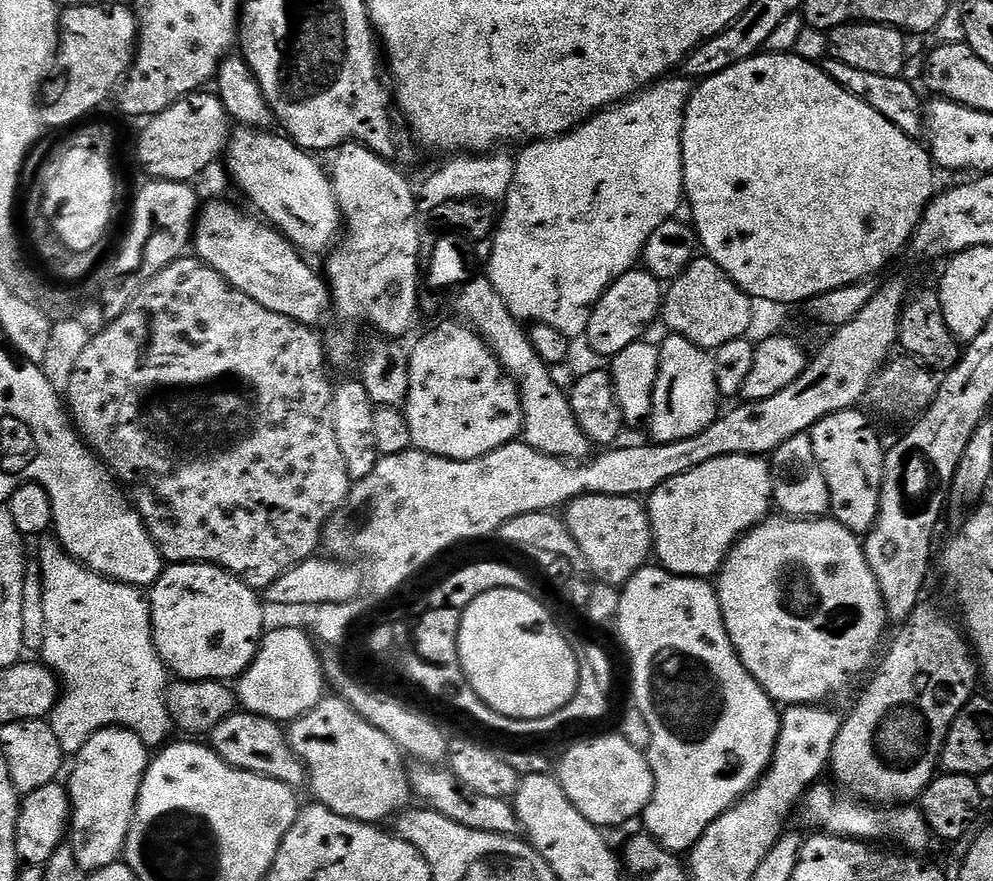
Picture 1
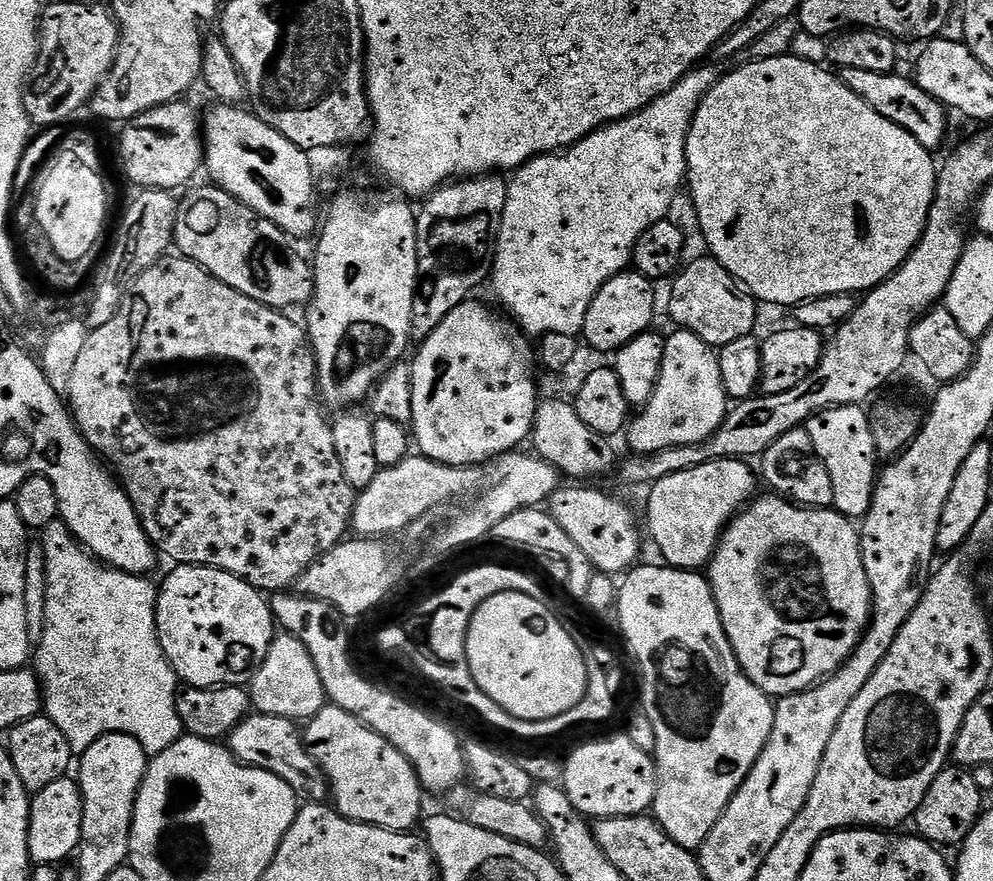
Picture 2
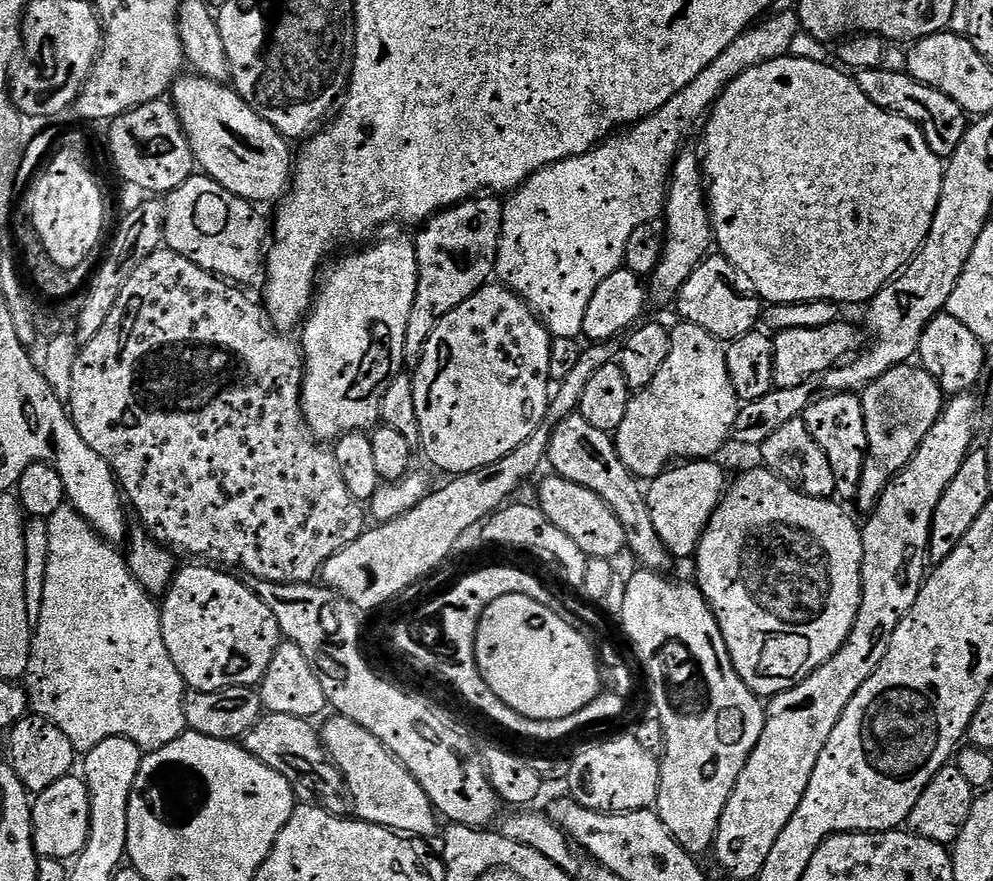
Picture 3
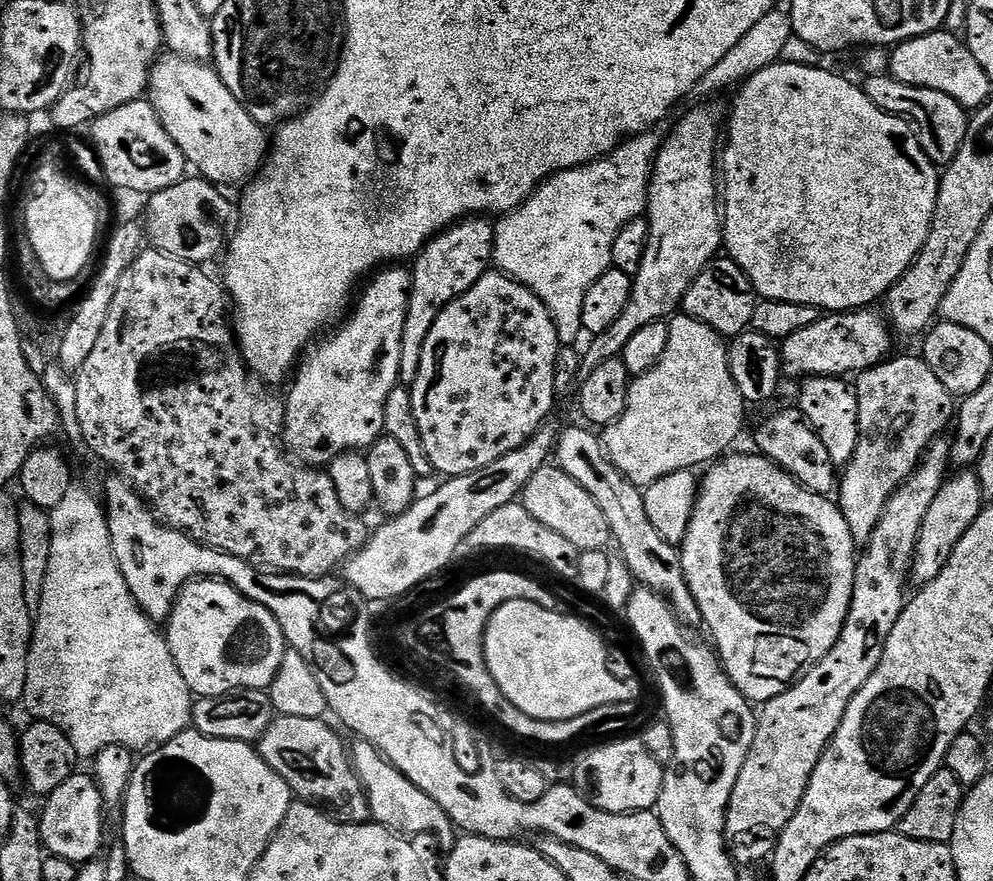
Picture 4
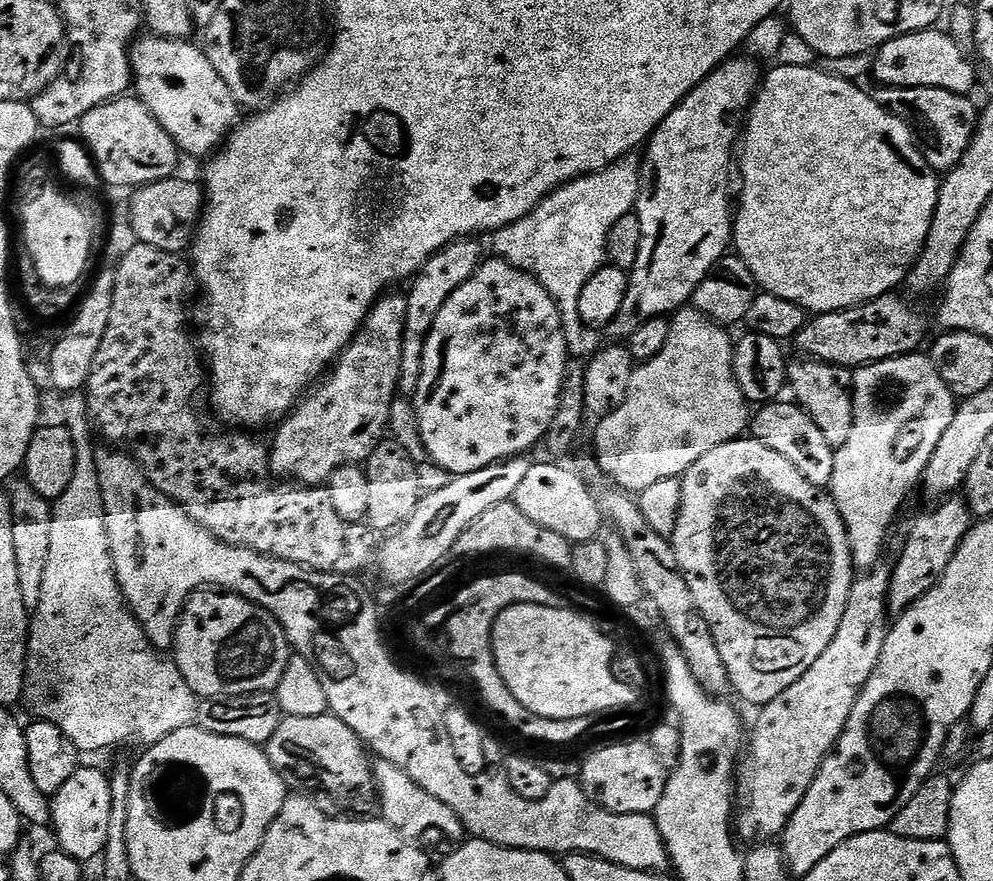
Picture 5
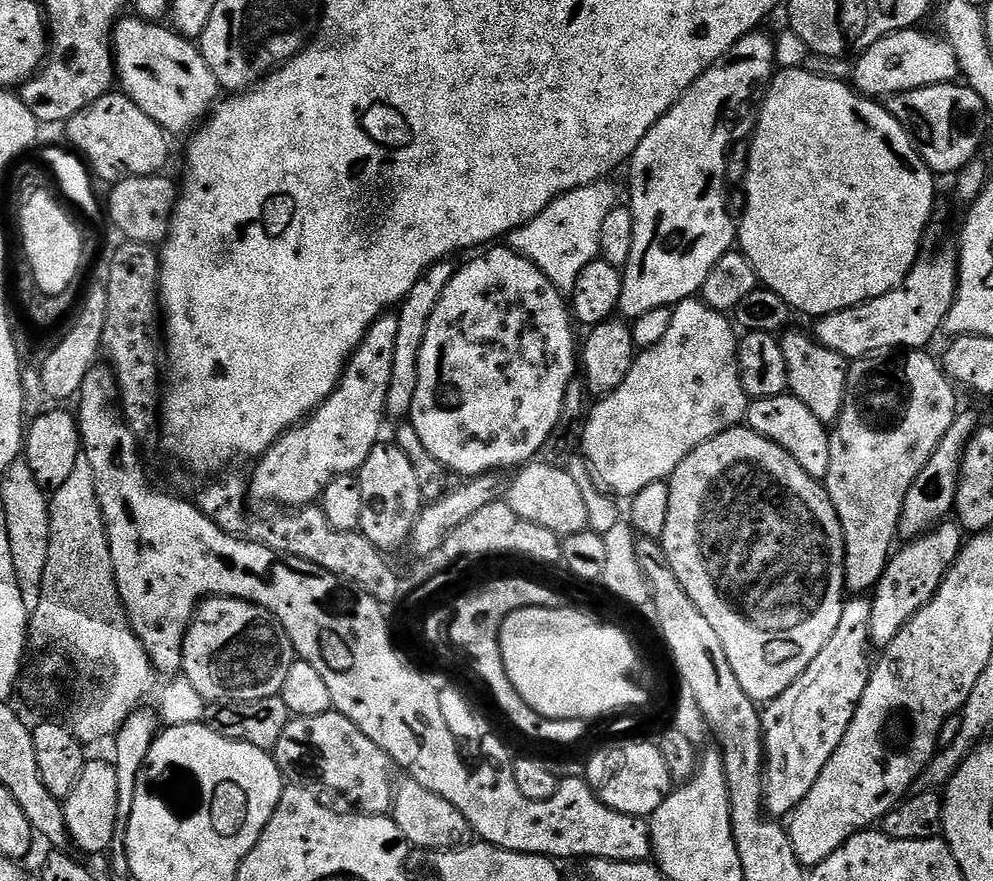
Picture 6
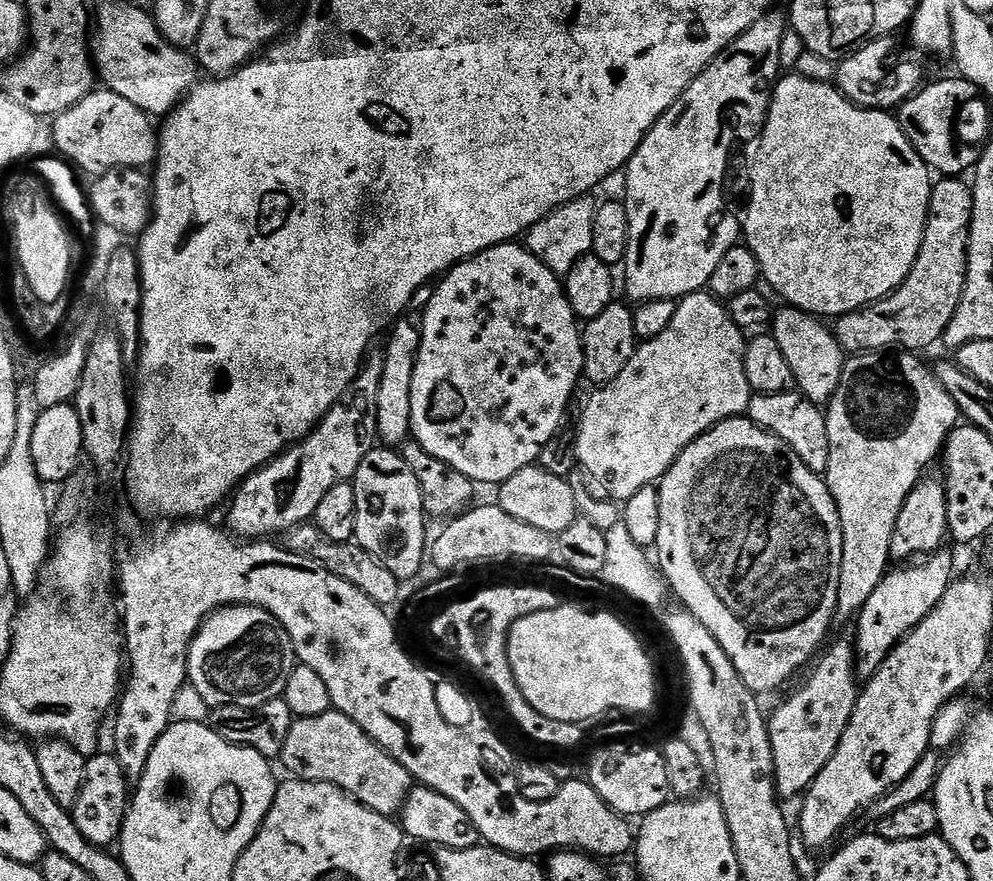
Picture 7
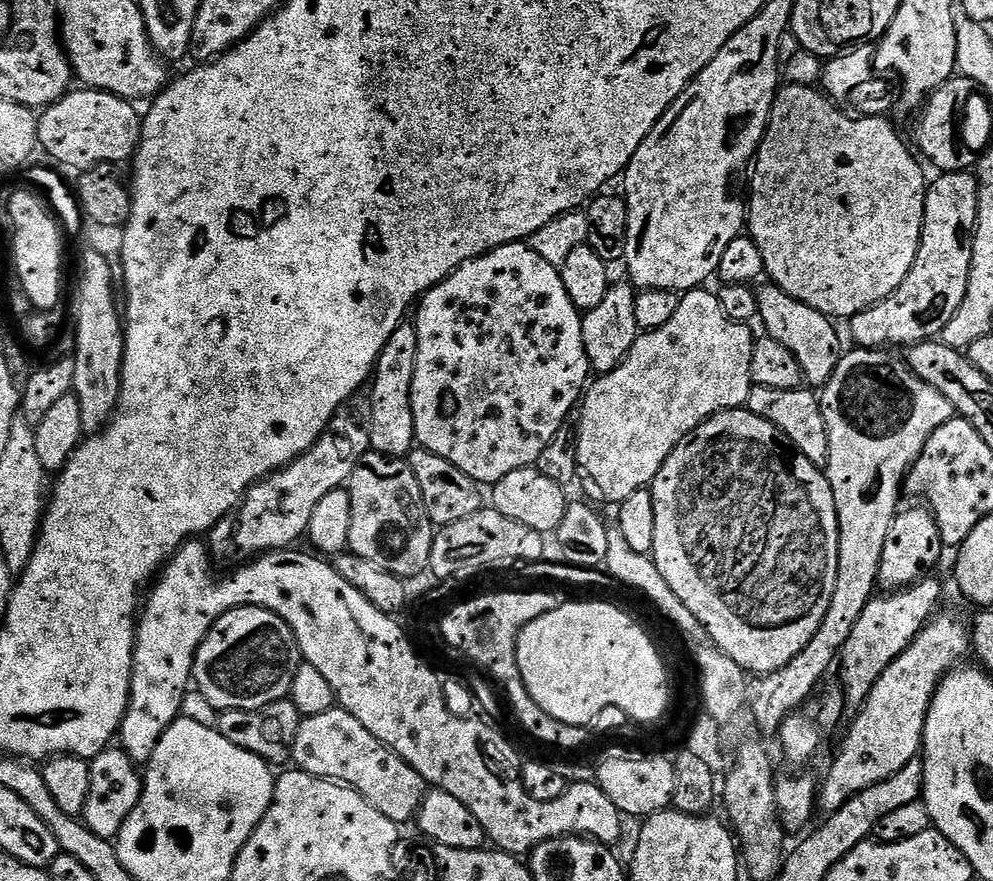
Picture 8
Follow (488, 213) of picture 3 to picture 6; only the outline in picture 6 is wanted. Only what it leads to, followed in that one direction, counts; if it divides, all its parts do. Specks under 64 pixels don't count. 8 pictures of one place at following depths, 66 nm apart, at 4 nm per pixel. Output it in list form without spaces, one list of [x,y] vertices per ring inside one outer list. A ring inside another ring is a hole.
[[[451,259],[439,260],[432,264],[418,282],[414,282],[414,290],[399,305],[396,321],[398,322],[398,339],[394,341],[394,371],[390,373],[390,390],[386,394],[386,412],[396,422],[411,417],[414,406],[414,390],[418,390],[418,358],[422,350],[422,342],[426,338],[426,330],[430,318],[434,314],[434,306],[438,298],[442,298],[442,290],[450,286],[450,278],[454,278],[457,265]]]

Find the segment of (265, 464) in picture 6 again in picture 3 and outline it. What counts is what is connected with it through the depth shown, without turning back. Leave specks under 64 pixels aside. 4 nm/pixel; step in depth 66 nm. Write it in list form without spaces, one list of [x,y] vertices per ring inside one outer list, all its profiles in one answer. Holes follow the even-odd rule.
[[[404,236],[379,240],[338,261],[329,270],[328,277],[326,272],[314,297],[314,307],[303,321],[304,333],[298,336],[304,353],[304,381],[300,395],[304,426],[321,442],[335,442],[351,432],[367,433],[375,429],[381,423],[382,398],[386,398],[392,379],[401,375],[405,367],[406,322],[418,290],[416,246]]]

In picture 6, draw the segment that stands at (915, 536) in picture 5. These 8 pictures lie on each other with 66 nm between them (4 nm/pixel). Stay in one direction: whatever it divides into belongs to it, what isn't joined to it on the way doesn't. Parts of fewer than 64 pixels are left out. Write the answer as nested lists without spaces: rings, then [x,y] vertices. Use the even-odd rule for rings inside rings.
[[[945,522],[937,524],[925,536],[917,536],[907,541],[904,549],[893,551],[882,578],[876,583],[870,599],[870,644],[873,649],[883,650],[890,646],[894,638],[936,596],[942,586],[944,576],[952,569],[952,564],[966,543],[966,533],[959,523]]]

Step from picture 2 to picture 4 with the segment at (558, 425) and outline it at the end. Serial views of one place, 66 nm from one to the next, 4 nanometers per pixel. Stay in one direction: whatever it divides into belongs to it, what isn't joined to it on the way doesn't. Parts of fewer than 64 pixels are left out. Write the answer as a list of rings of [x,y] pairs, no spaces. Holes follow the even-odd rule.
[[[565,427],[561,431],[560,439],[556,442],[555,463],[563,472],[570,474],[570,478],[574,478],[574,482],[578,482],[578,486],[582,486],[582,490],[594,498],[594,502],[598,502],[602,515],[606,517],[606,526],[610,526],[612,531],[615,551],[632,572],[635,583],[649,588],[651,592],[663,594],[681,624],[699,625],[698,602],[686,582],[679,547],[666,542],[666,538],[662,538],[662,534],[658,534],[657,528],[650,523],[641,485],[626,479],[610,462],[603,439],[597,433],[595,436],[591,427],[583,427]]]

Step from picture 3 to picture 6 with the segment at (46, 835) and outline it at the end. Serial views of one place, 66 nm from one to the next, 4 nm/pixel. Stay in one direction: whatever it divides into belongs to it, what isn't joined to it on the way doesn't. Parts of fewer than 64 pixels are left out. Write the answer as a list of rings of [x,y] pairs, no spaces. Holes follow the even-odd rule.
[[[85,759],[82,774],[78,774],[78,782],[74,782],[74,790],[63,800],[64,813],[66,814],[66,830],[69,841],[77,844],[84,852],[96,856],[99,852],[107,853],[114,842],[114,822],[118,822],[118,774],[114,766],[107,759]]]

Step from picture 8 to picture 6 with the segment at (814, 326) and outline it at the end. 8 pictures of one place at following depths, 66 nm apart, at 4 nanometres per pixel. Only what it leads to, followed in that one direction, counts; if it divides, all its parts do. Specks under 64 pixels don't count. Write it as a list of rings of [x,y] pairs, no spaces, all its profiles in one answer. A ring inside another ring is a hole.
[[[788,330],[779,337],[782,354],[786,357],[788,371],[788,392],[796,396],[826,426],[835,425],[842,414],[846,398],[849,360],[842,354],[822,346],[815,335]]]

